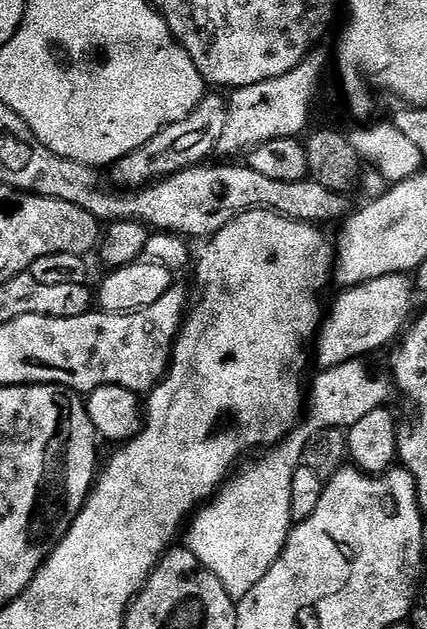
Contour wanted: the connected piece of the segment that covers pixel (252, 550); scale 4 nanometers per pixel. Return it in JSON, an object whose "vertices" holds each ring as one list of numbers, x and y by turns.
{"vertices":[[353,361,321,370,321,375,310,383,310,402,306,407,308,428,297,426,271,450,261,454,264,455,261,459,249,458,191,516,186,527,188,550,194,553,194,557,198,557,202,566,214,573,214,577,218,577,218,581,222,581,222,585,228,590,228,596,234,601,244,599,246,593,254,589,254,585,258,585,262,577,266,577,274,561,278,561,278,557,284,552,294,526,290,513,290,485,294,473,302,465,304,446,310,432,327,427,353,427,355,423,362,421,362,417,366,417,366,413,381,406,387,397,388,387,390,391,389,380,375,379,362,364,363,362]]}

